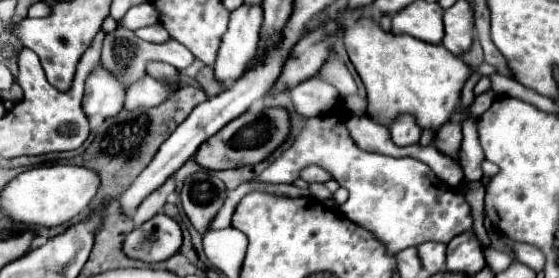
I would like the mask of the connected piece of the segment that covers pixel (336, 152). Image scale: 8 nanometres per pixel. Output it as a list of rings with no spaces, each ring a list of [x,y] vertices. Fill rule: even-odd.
[[[322,113],[306,119],[294,143],[258,175],[258,181],[294,183],[300,177],[300,171],[308,165],[326,169],[340,187],[350,191],[340,213],[352,223],[372,231],[376,239],[384,243],[388,253],[398,253],[424,241],[450,243],[456,235],[472,231],[470,205],[458,189],[452,189],[448,183],[438,179],[422,161],[410,157],[392,159],[380,153],[362,151],[352,141],[346,123],[346,113]]]

